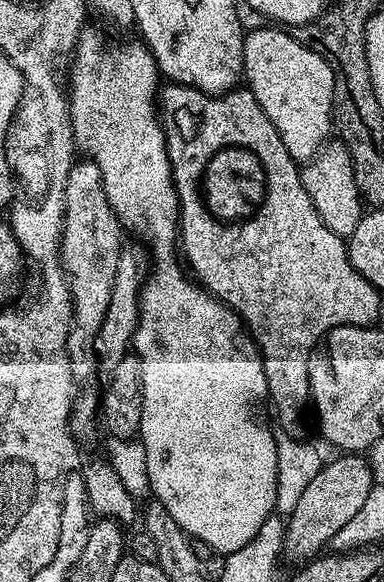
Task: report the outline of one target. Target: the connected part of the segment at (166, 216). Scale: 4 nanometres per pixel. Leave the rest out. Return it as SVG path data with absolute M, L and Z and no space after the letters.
M86 35L77 41L76 49L71 57L71 63L67 68L67 95L69 98L69 117L71 118L71 130L73 131L73 143L78 153L84 154L88 159L94 160L99 166L99 174L103 190L107 196L107 202L111 210L116 214L126 233L134 232L141 240L149 240L148 251L151 253L151 271L147 276L147 283L141 289L140 315L137 318L137 329L133 332L132 351L141 366L141 397L143 398L143 414L141 415L141 430L139 439L145 447L147 454L147 474L149 475L149 492L179 522L179 526L185 535L193 540L201 540L215 551L228 554L247 546L251 538L263 526L265 519L274 515L274 504L276 502L276 442L274 440L274 429L265 425L265 416L261 413L261 400L268 397L267 378L263 374L263 362L257 346L253 342L246 327L241 322L241 317L236 312L216 300L214 296L205 291L200 284L194 282L187 275L182 261L179 259L179 213L177 210L177 191L173 185L173 171L165 145L165 131L161 129L161 118L159 115L159 73L155 58L150 54L149 47L140 39L134 38L126 44L119 44L112 48L107 55L105 48L95 37Z

